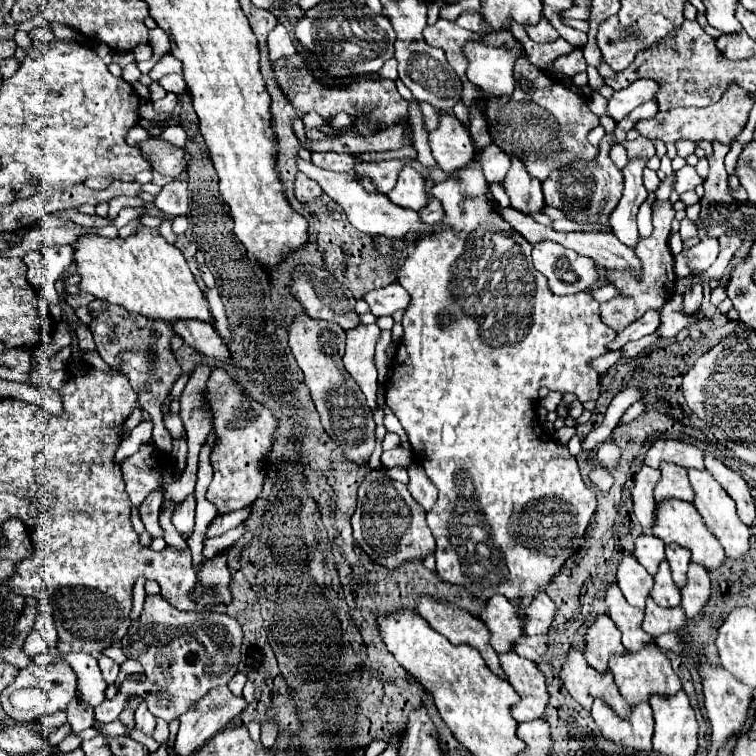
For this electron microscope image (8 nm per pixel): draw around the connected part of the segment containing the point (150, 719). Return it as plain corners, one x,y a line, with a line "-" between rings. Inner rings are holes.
145,701
139,703
139,707
135,709
135,727
141,729
145,735
151,735
153,729
155,729
155,723
157,723
157,719
151,715

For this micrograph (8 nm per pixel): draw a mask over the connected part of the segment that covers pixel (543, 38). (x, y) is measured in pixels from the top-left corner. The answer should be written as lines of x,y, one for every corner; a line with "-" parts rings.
543,19
539,25
535,25
535,27
527,29
527,31
529,31
527,35
529,35
535,43
549,43
549,41
553,41
553,39
559,37
559,33
553,29
553,25
551,25
547,19

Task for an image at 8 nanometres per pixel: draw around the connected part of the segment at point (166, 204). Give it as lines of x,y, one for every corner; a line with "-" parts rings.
171,181
167,183
161,193
155,197
155,207
171,217
185,215
189,207
187,197
187,181

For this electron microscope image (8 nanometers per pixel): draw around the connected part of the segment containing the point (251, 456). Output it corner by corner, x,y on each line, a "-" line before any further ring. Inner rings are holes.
215,367
211,371
207,393
213,411
213,433
217,441
211,451
213,481
207,487
205,499
215,503
219,513
223,515
251,505
261,495
267,477
267,457
275,441
279,419
271,409
253,403
253,399
243,393
237,381
223,367

